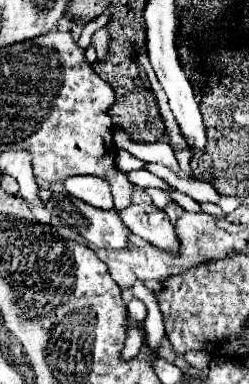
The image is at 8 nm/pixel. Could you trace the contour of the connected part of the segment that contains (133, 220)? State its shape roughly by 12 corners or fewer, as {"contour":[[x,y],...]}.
{"contour":[[130,204],[120,218],[132,234],[174,256],[176,226],[156,206]]}

